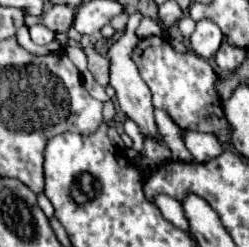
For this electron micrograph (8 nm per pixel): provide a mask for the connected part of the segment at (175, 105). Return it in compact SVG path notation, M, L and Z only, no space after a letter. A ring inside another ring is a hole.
M148 36L136 46L134 62L140 70L142 80L152 90L154 108L162 108L182 130L208 132L214 134L222 144L230 144L232 126L224 116L222 100L216 90L218 74L206 60L202 60L194 52L178 54L170 44L166 44L164 38Z

